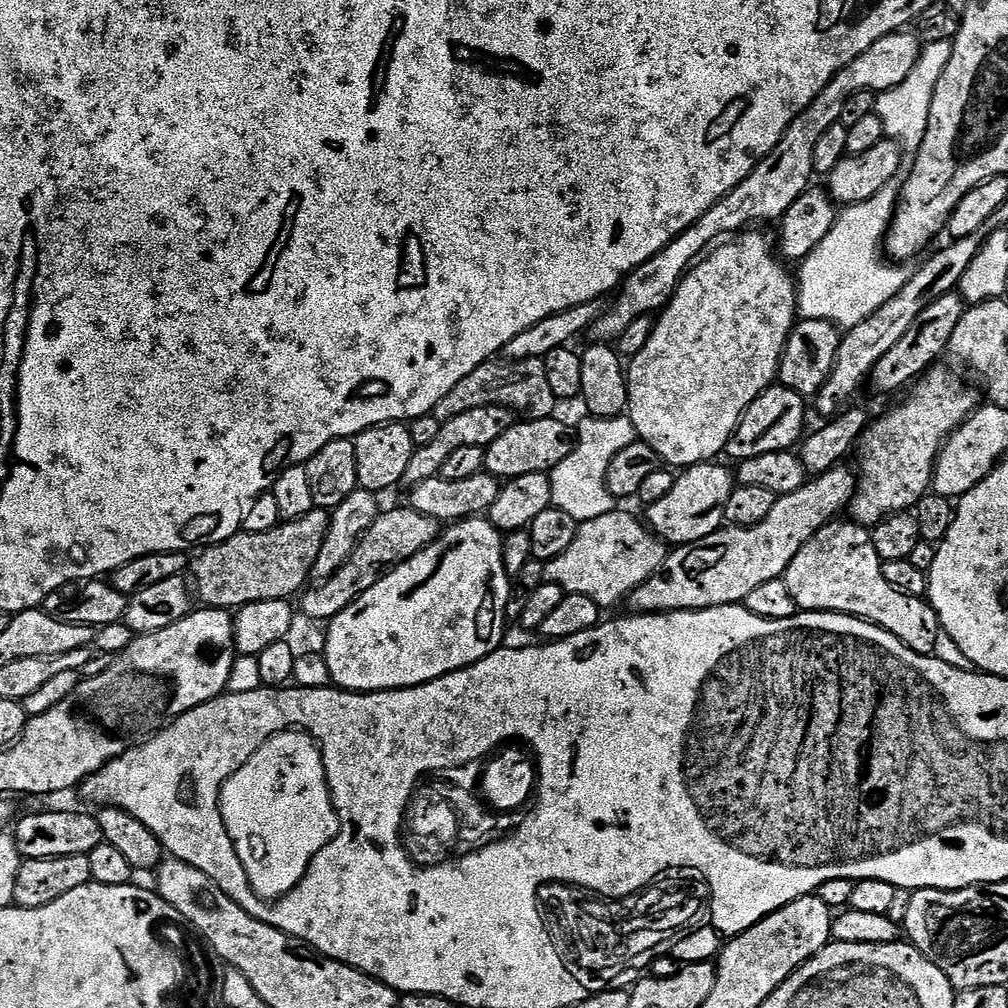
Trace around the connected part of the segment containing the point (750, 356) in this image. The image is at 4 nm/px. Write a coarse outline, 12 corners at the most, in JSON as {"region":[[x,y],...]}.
{"region":[[760,230],[680,279],[627,416],[676,470],[768,388],[797,281]]}

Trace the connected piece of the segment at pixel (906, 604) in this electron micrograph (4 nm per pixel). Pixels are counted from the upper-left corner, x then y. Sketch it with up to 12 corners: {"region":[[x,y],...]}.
{"region":[[829,522],[782,579],[797,609],[869,620],[935,653],[927,599],[884,577],[863,524]]}

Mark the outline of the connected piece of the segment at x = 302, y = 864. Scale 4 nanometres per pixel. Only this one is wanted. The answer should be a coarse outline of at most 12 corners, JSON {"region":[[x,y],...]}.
{"region":[[277,732],[220,788],[243,877],[300,884],[340,816],[311,733]]}

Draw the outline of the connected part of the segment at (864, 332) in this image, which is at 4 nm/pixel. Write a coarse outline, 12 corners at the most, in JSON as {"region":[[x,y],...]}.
{"region":[[951,241],[885,306],[847,329],[814,398],[831,418],[910,330],[957,289],[983,244]]}

